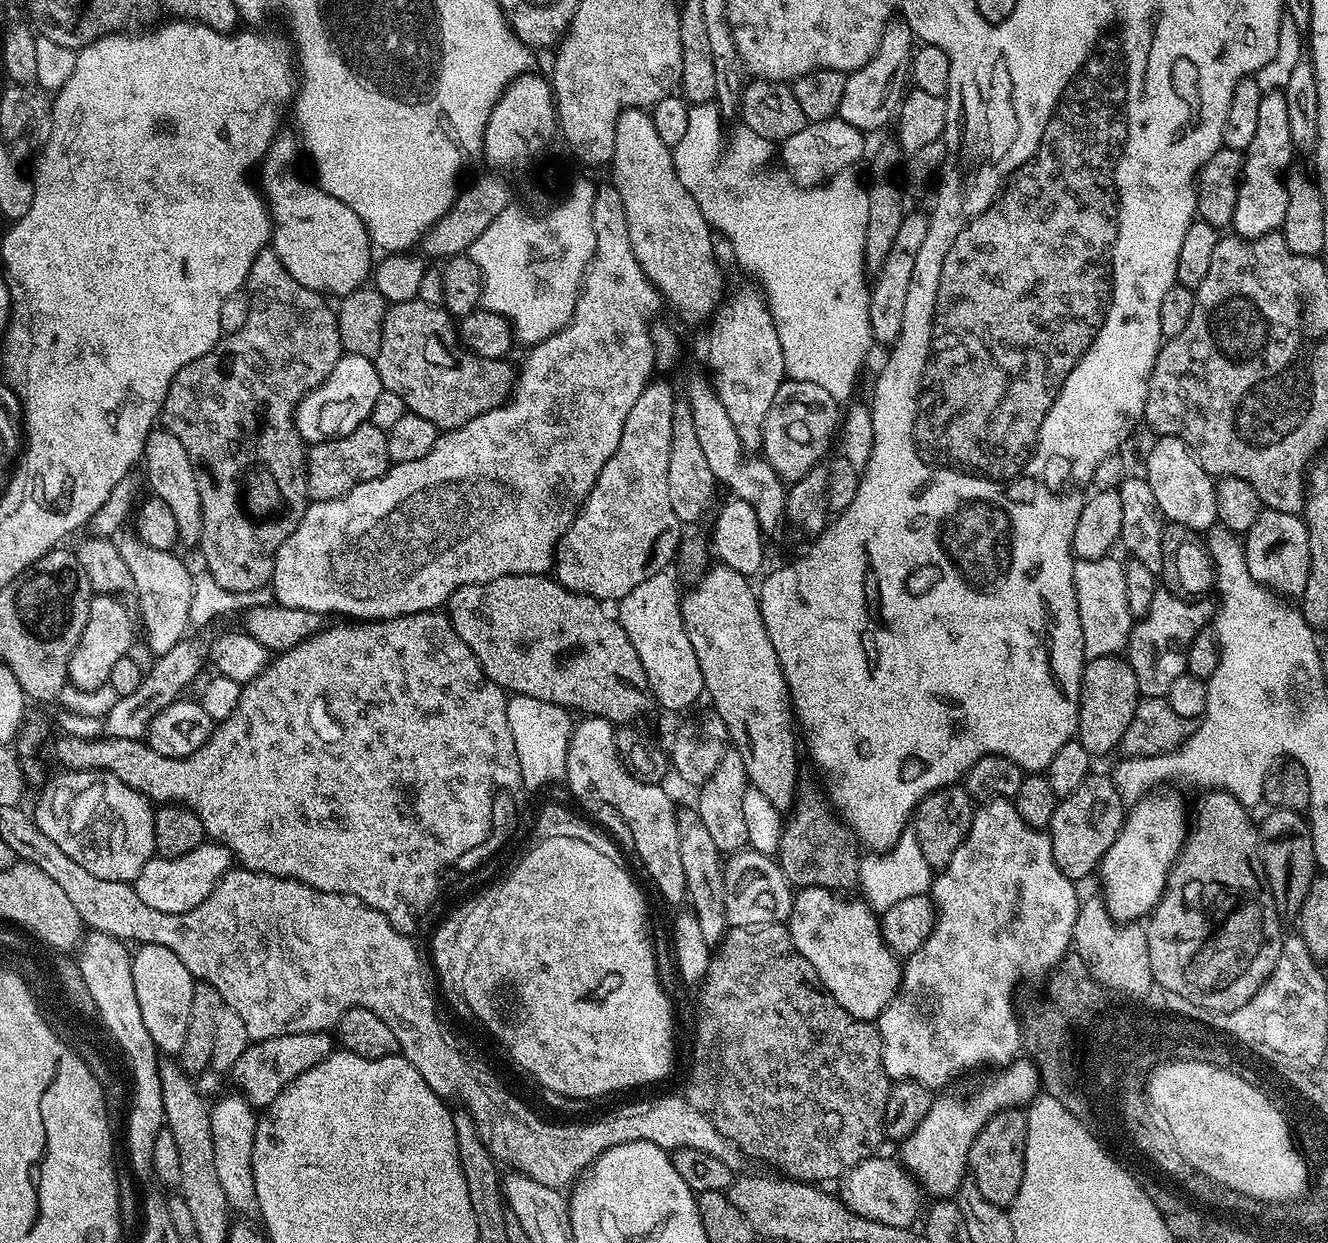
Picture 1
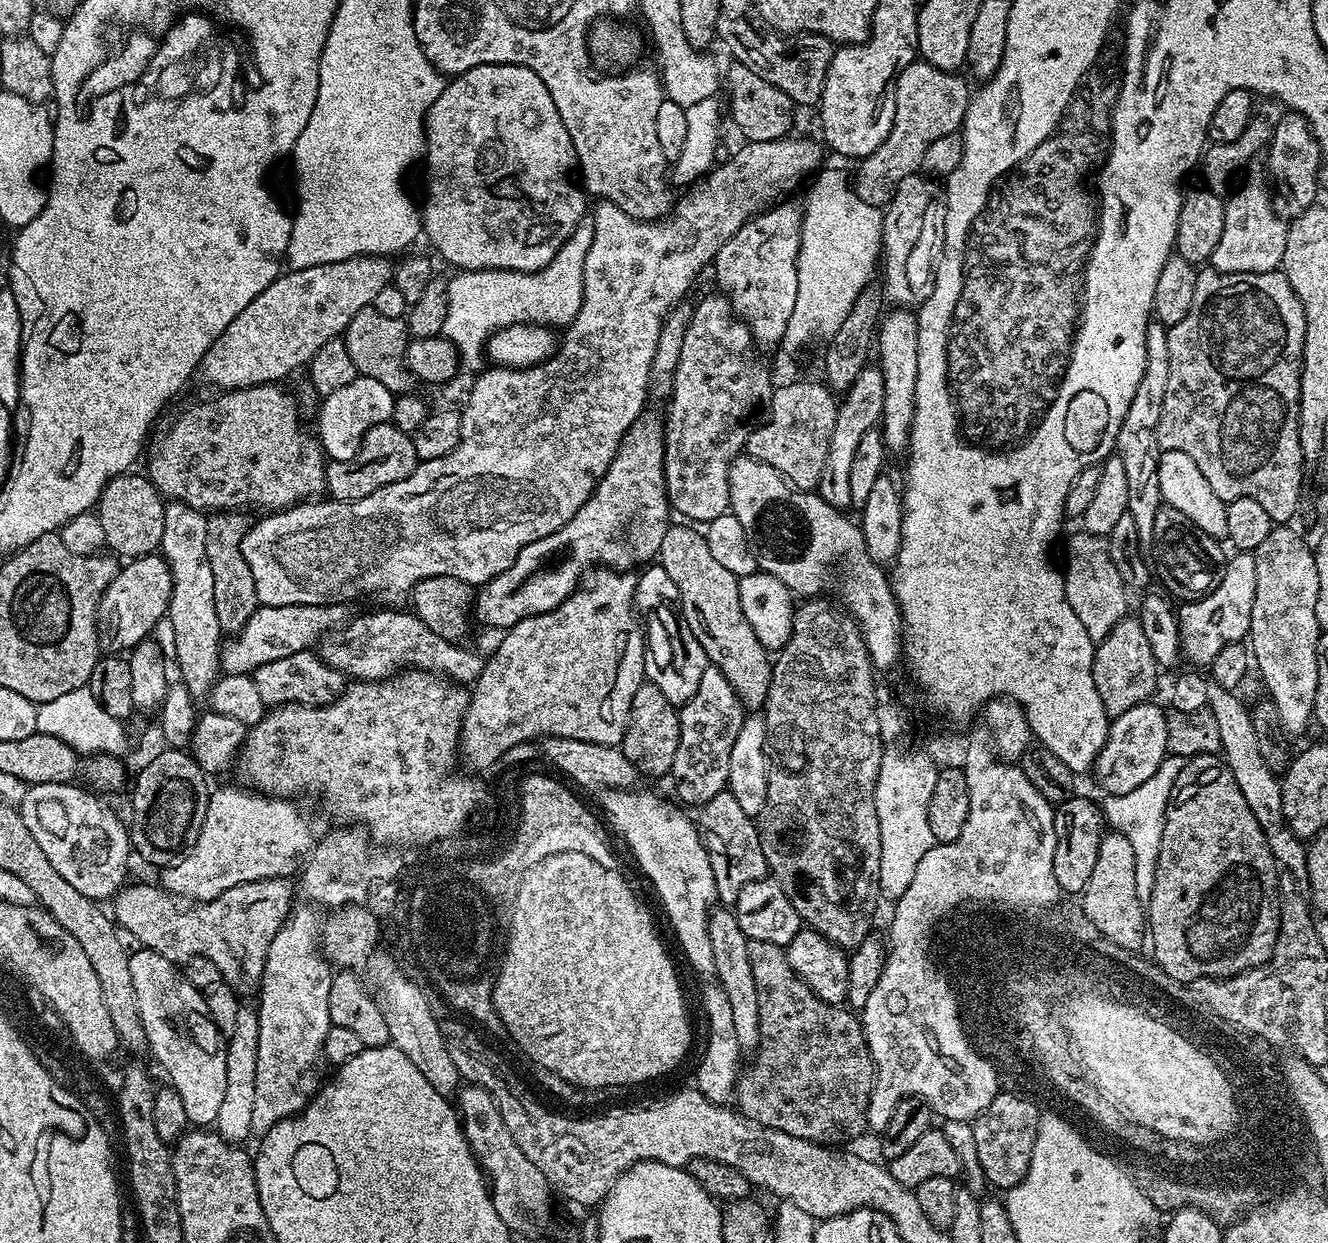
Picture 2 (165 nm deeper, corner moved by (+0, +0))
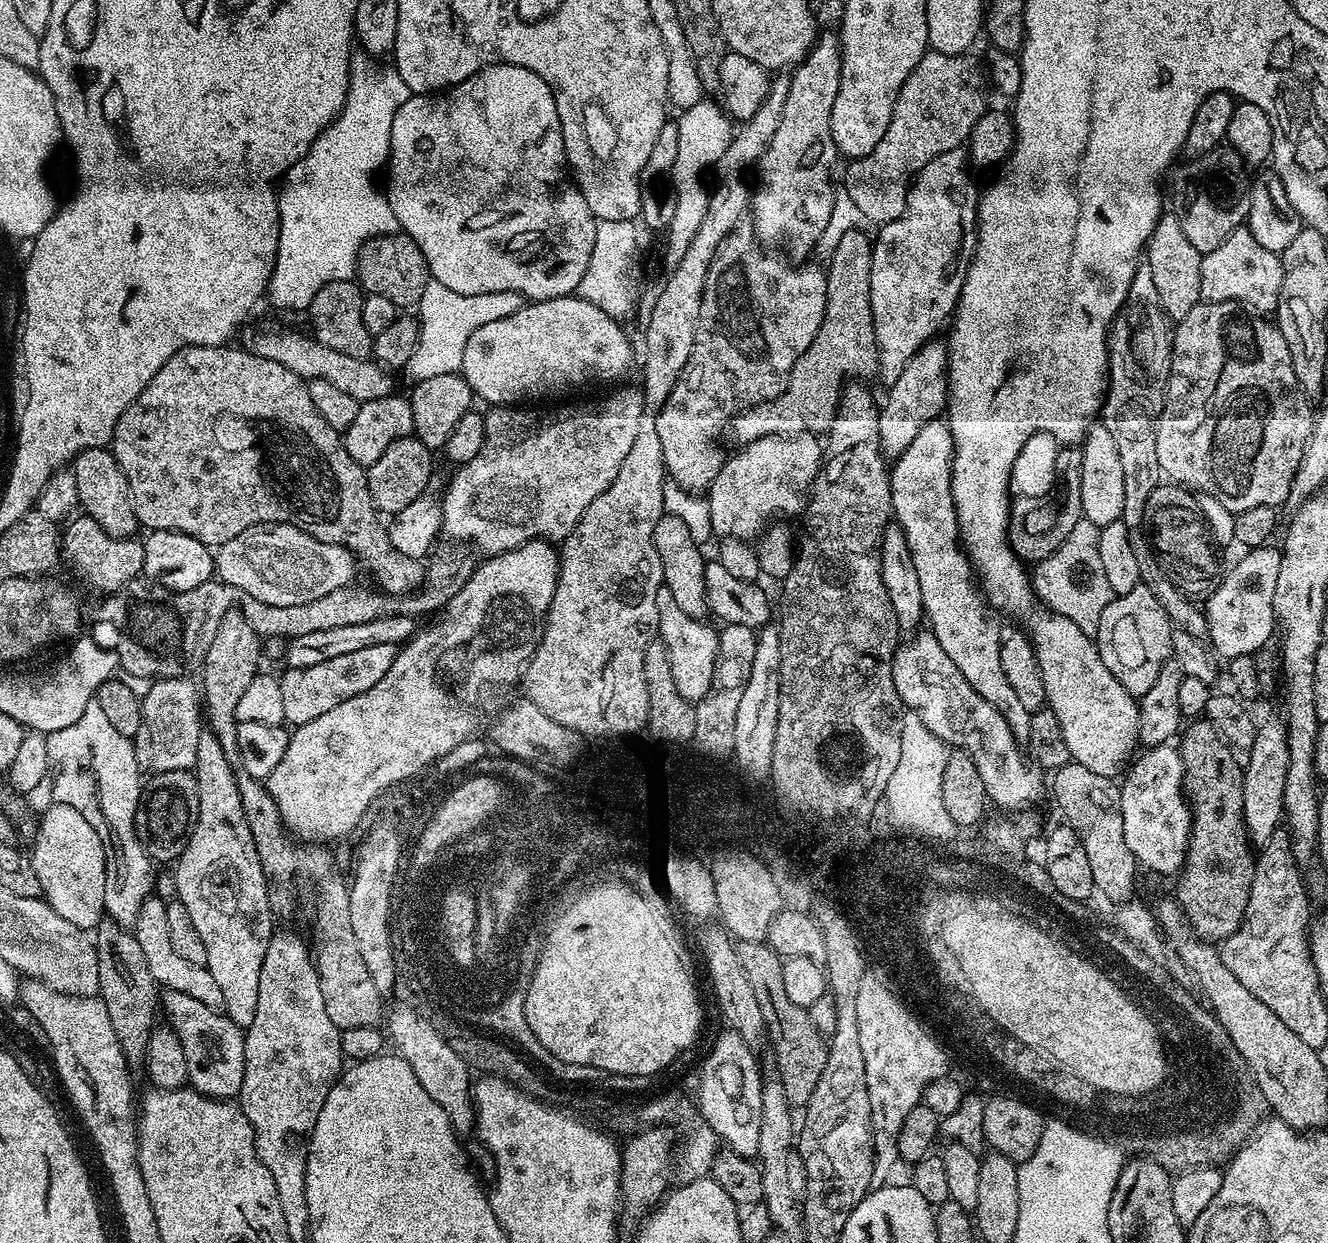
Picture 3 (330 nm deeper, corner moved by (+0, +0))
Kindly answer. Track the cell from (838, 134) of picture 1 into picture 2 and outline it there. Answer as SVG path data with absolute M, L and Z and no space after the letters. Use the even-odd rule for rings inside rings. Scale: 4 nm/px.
M793 135L791 138L785 138L783 140L775 140L774 142L754 142L753 140L741 143L741 148L729 158L725 164L717 163L715 167L711 169L699 182L693 183L691 187L687 189L688 192L684 197L677 199L672 205L672 211L662 220L635 220L630 214L626 214L626 210L618 210L618 206L614 206L614 202L606 202L605 200L596 200L594 206L596 209L591 209L590 218L594 222L594 242L590 242L590 250L586 253L586 266L584 267L584 297L582 298L582 306L578 310L578 314L572 319L572 323L567 325L563 329L562 335L559 337L556 345L556 350L553 352L550 358L546 358L540 364L531 364L529 368L501 368L499 366L489 367L489 372L484 372L476 381L472 384L472 393L468 396L468 401L465 402L464 408L460 412L462 418L462 434L460 435L460 441L458 446L450 454L446 454L442 458L434 458L433 460L422 460L417 463L416 469L410 473L406 478L402 478L398 482L394 482L390 486L382 486L382 490L374 490L374 494L370 494L366 498L358 498L357 500L343 501L333 500L331 498L321 499L319 502L305 502L297 504L290 508L283 510L273 511L271 514L264 514L264 517L260 521L253 523L249 527L248 532L244 535L244 541L242 542L242 552L246 558L246 564L250 566L250 572L254 574L254 590L256 591L256 599L263 606L290 606L291 604L301 604L302 606L314 606L315 604L344 604L349 602L348 600L356 600L359 596L400 596L403 594L411 593L414 585L420 580L426 578L434 578L435 576L449 576L450 578L458 578L464 580L468 584L473 586L483 586L492 580L498 574L502 574L502 570L506 570L510 565L518 558L518 554L526 546L530 546L530 542L538 542L538 538L544 538L548 534L553 534L559 528L566 526L572 519L574 514L577 514L579 507L591 496L591 492L598 486L598 482L603 475L606 474L607 467L610 466L611 460L616 454L618 454L620 443L623 440L623 436L630 429L631 424L636 418L645 411L646 405L644 403L650 400L650 389L648 386L648 375L650 374L650 362L654 362L654 350L658 350L658 334L662 334L662 326L664 320L668 317L668 313L676 307L677 304L681 303L685 299L684 296L691 288L692 283L696 280L696 275L703 270L704 267L711 265L716 259L718 250L722 250L722 246L730 238L734 238L734 234L738 234L738 230L748 220L752 219L753 216L757 216L758 213L764 211L766 208L773 207L777 202L783 201L784 196L787 192L792 192L808 175L811 177L813 173L821 167L825 149L821 147L819 143L815 144L812 140L807 140L804 136Z

